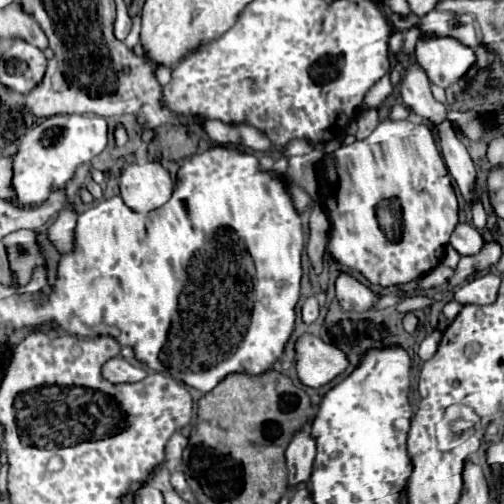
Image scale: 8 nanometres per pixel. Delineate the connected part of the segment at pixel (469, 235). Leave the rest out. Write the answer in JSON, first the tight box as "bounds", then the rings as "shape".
{"bounds":[449,224,483,256],"shape":[[[459,224],[451,236],[449,246],[455,248],[459,256],[475,256],[483,248],[483,238],[473,226]]]}

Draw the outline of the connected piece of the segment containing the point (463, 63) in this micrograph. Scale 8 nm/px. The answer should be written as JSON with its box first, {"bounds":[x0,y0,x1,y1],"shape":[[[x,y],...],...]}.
{"bounds":[415,32,475,88],"shape":[[[425,32],[417,40],[415,60],[433,84],[447,88],[469,70],[475,52],[451,36],[429,36]]]}

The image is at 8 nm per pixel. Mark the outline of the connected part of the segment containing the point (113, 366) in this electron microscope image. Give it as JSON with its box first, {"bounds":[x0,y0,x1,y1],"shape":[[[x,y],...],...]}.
{"bounds":[103,358,147,384],"shape":[[[111,358],[103,364],[103,376],[109,382],[119,384],[119,382],[139,382],[147,376],[147,372],[143,368],[137,368],[137,366],[129,364],[123,358]]]}

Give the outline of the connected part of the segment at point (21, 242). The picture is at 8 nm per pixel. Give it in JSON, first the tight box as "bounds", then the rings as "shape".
{"bounds":[3,230,43,286],"shape":[[[17,230],[3,238],[11,262],[13,278],[25,286],[31,278],[31,270],[37,264],[43,264],[43,256],[39,254],[39,248],[35,244],[35,232],[33,230]]]}

